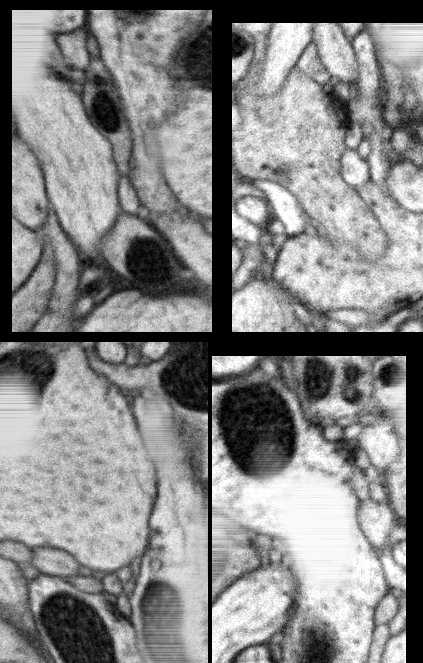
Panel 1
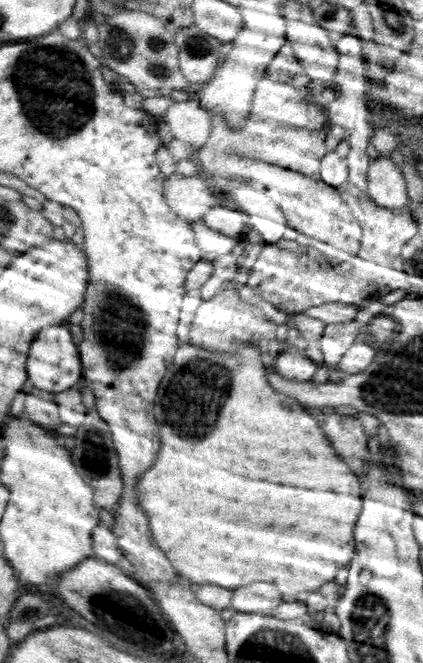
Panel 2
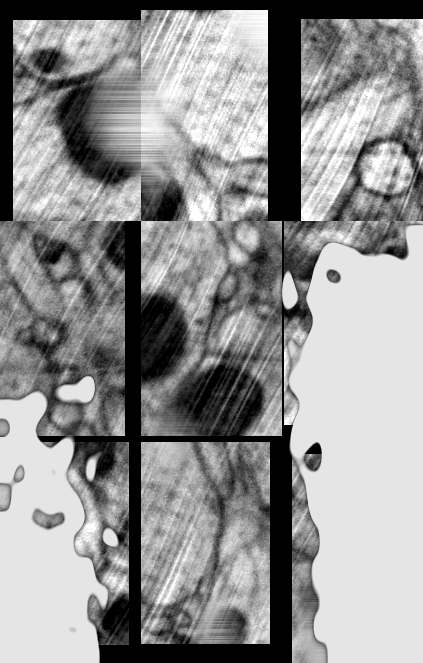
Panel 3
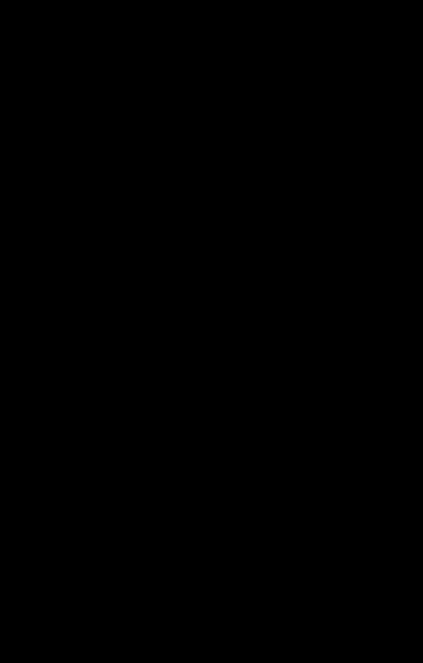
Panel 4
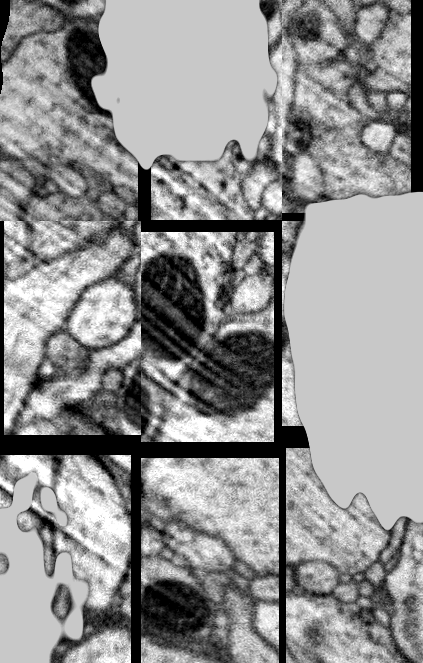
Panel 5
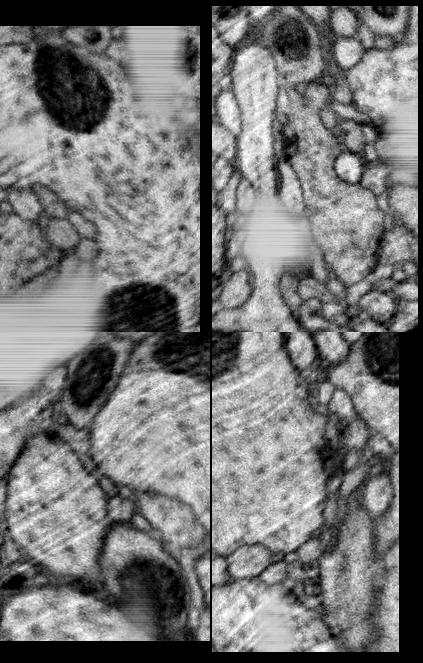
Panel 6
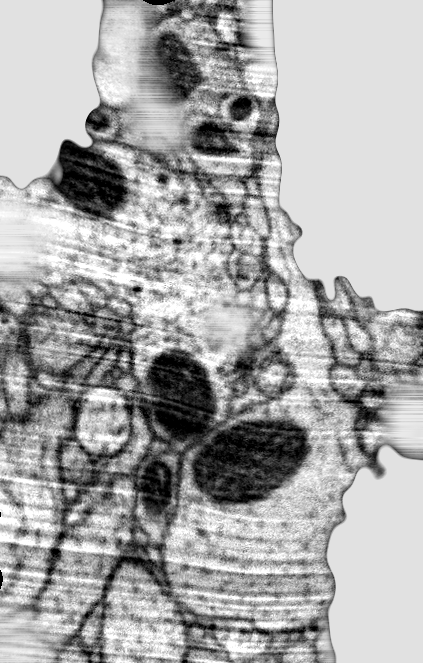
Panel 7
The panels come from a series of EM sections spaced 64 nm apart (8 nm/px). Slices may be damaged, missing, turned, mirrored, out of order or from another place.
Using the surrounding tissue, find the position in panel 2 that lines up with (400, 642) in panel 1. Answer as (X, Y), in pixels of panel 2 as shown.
(213, 306)

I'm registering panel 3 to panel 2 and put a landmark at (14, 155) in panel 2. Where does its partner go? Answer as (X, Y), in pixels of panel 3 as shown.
(63, 200)

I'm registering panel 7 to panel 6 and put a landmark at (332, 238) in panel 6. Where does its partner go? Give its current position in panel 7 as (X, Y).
(380, 320)

